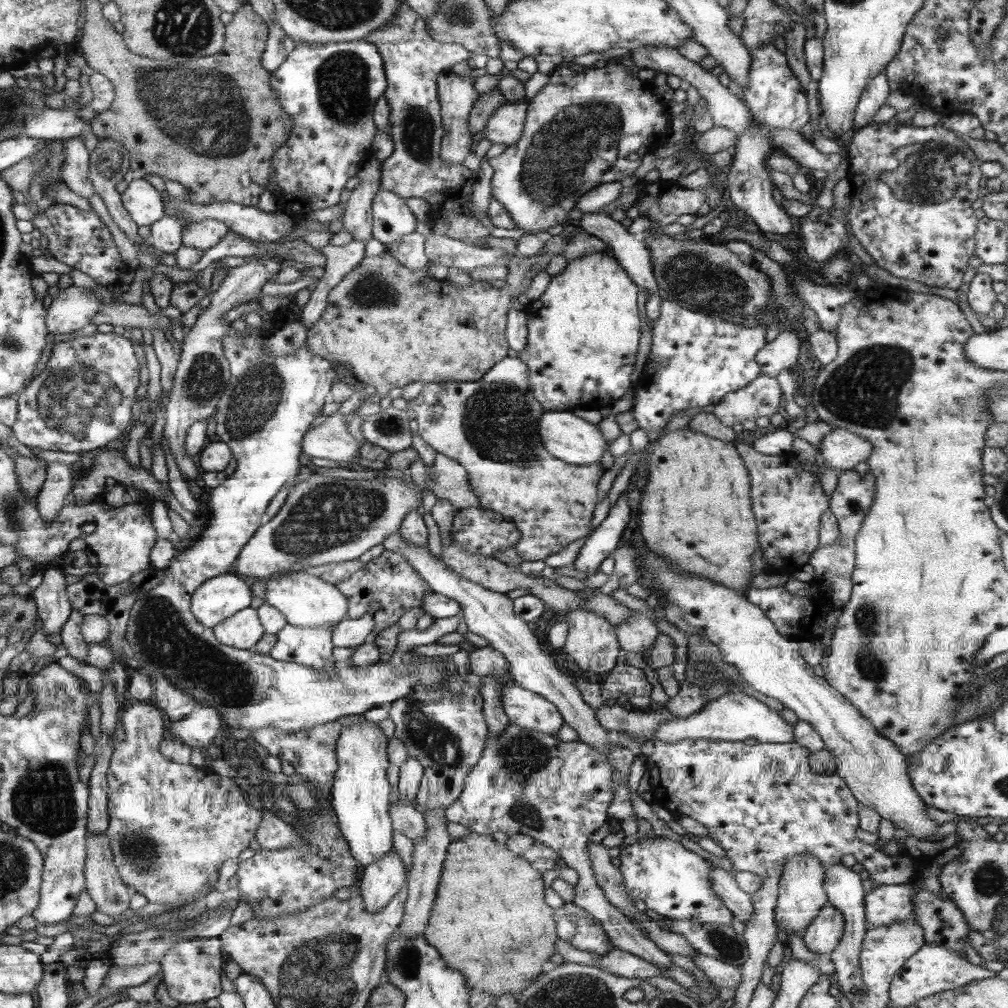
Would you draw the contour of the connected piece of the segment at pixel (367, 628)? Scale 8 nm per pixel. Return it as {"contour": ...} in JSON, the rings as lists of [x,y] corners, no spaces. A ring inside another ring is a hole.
{"contour":[[[372,602],[368,612],[362,618],[352,620],[346,618],[333,627],[333,644],[338,648],[356,648],[369,639],[375,629],[374,612],[378,609],[378,602]]]}

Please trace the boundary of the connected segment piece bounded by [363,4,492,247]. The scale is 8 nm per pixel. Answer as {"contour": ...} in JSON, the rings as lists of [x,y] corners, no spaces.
{"contour":[[[402,4],[396,12],[394,22],[372,31],[363,39],[377,45],[378,52],[384,57],[386,77],[389,78],[384,98],[390,108],[389,129],[394,150],[389,158],[381,162],[380,188],[391,190],[405,200],[423,198],[432,207],[433,222],[448,224],[447,237],[485,247],[481,246],[481,240],[490,236],[486,226],[492,221],[488,214],[481,221],[474,216],[471,194],[477,174],[463,164],[452,164],[441,157],[445,127],[441,121],[438,76],[450,71],[454,64],[468,60],[472,53],[456,42],[434,40],[428,22],[407,4]]]}

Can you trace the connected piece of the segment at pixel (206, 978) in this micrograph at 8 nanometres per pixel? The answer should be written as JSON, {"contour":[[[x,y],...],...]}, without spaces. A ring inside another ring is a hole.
{"contour":[[[188,939],[179,943],[160,960],[162,982],[168,987],[171,997],[179,1003],[205,1002],[210,998],[216,998],[222,988],[220,988],[220,978],[222,978],[222,956],[220,954],[220,939]]]}

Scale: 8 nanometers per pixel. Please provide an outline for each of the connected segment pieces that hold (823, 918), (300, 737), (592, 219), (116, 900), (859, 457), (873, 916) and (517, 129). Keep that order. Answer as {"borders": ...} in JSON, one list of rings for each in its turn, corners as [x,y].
{"borders":[[[[828,902],[800,938],[810,952],[820,957],[824,954],[828,956],[840,943],[845,930],[844,924],[844,915]]],[[[339,721],[326,723],[318,727],[298,732],[286,732],[273,726],[261,728],[252,734],[256,744],[268,750],[268,755],[276,756],[281,761],[286,760],[294,767],[296,773],[310,780],[309,784],[321,788],[326,796],[330,796],[335,780],[336,772],[339,770],[340,761],[337,756],[337,743],[341,736],[342,726]]],[[[604,212],[584,213],[580,220],[580,229],[592,236],[603,240],[609,246],[609,253],[618,261],[618,264],[630,275],[630,278],[644,290],[648,290],[648,297],[652,293],[660,293],[657,280],[652,272],[652,259],[650,249],[644,243],[641,236],[631,234],[624,225],[612,220],[610,215]]],[[[104,832],[91,834],[88,845],[89,858],[85,871],[87,892],[97,902],[99,912],[120,919],[129,908],[132,888],[118,874],[113,852]]],[[[833,428],[820,442],[820,454],[824,456],[824,466],[839,472],[854,469],[870,457],[871,444],[862,436],[848,432],[844,428]]],[[[908,884],[878,885],[864,897],[865,920],[870,927],[914,919],[916,891]]],[[[506,101],[494,111],[486,126],[486,137],[494,144],[512,146],[522,139],[525,118],[528,114],[528,101]]]]}

